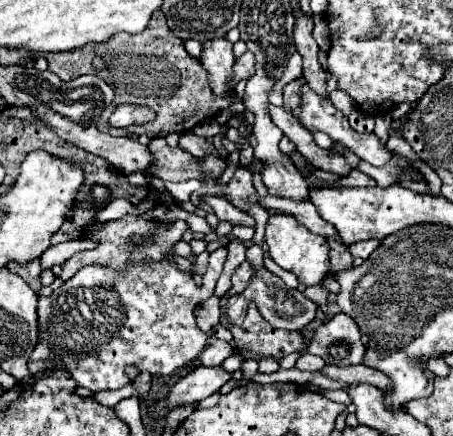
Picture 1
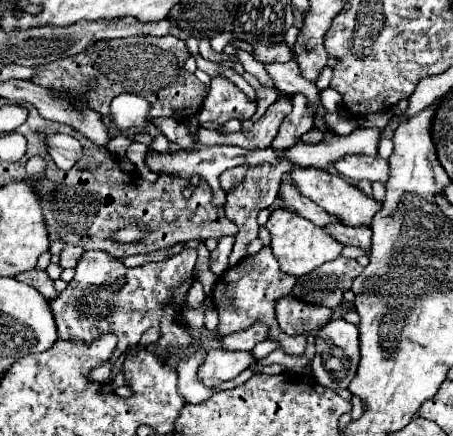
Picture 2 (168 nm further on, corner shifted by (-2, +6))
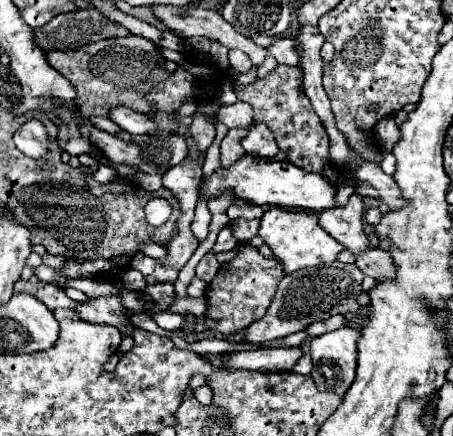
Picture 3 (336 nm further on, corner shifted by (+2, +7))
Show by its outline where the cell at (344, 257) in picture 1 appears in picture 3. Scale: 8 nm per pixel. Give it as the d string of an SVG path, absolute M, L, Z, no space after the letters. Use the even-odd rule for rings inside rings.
M338 260L332 264L320 264L316 268L302 268L292 274L286 274L278 286L278 292L276 292L266 316L252 322L244 330L246 342L264 344L274 338L282 338L282 336L300 332L308 324L324 320L332 314L358 312L360 306L356 304L356 296L362 292L362 278L364 278L364 274L354 264L342 264Z

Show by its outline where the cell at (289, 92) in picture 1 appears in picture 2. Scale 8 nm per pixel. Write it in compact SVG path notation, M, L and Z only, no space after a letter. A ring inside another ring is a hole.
M282 97L276 103L268 107L268 111L262 115L260 121L254 123L250 131L242 133L220 133L212 129L200 129L198 131L198 143L204 145L238 145L244 149L266 149L272 145L274 137L278 135L282 119L290 113L290 97Z

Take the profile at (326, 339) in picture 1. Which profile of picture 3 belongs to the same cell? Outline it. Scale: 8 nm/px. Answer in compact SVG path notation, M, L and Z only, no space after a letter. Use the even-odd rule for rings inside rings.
M344 326L336 332L328 332L312 338L312 378L322 392L336 392L344 396L350 388L356 372L356 340L360 330Z

